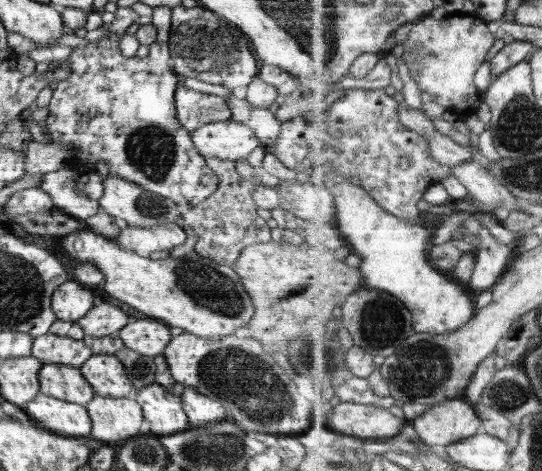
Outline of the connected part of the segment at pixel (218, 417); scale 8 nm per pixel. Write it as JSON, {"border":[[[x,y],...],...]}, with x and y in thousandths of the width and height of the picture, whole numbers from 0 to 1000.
{"border":[[[339,820],[336,858],[349,898],[360,907],[417,894],[415,864],[400,849],[367,834],[356,820]]]}

